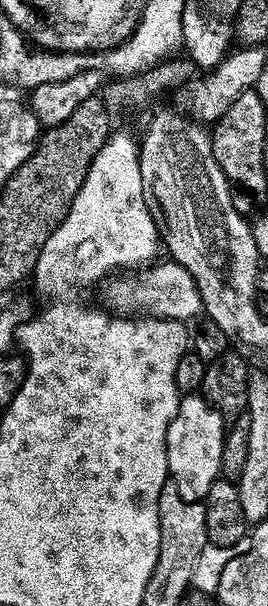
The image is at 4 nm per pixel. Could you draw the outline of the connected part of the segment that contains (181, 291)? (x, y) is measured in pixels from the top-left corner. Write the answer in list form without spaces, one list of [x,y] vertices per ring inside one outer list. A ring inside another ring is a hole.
[[[173,262],[162,263],[155,263],[137,274],[127,275],[125,278],[111,279],[105,285],[105,288],[107,287],[106,300],[111,304],[109,307],[118,314],[145,314],[147,317],[160,320],[190,322],[193,316],[201,317],[204,312],[201,292],[197,288],[192,274],[182,265]]]

